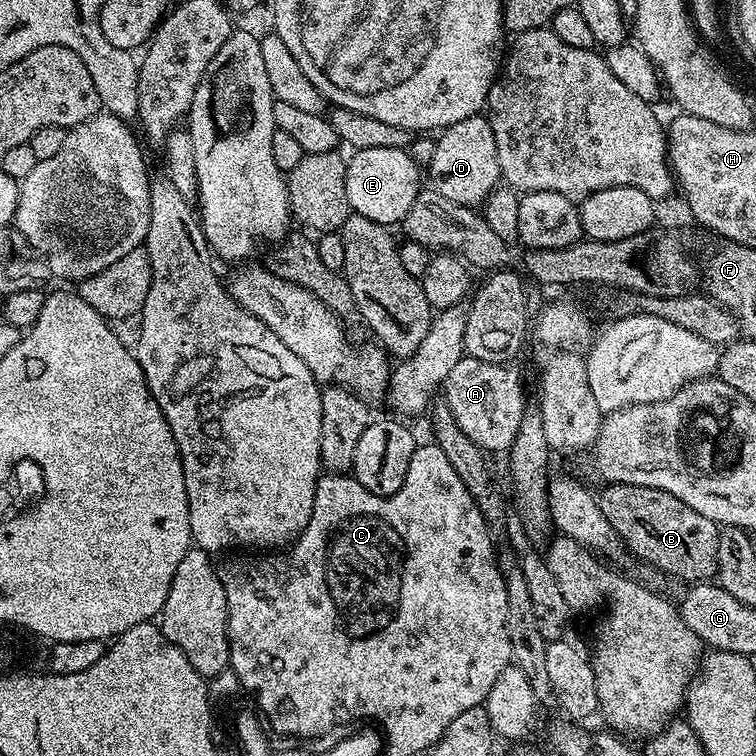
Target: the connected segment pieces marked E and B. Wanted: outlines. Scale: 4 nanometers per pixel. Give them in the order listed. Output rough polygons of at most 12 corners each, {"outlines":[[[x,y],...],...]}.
{"outlines":[[[405,149],[346,160],[353,213],[399,225],[422,191]],[[604,484],[606,522],[640,560],[715,577],[721,529],[682,498]]]}

